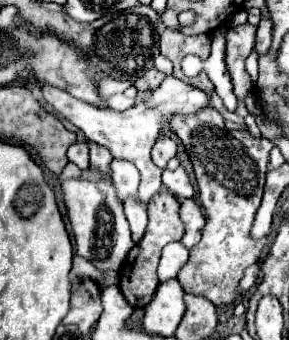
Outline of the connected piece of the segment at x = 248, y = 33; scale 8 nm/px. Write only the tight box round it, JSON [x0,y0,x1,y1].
[226,23,256,99]

